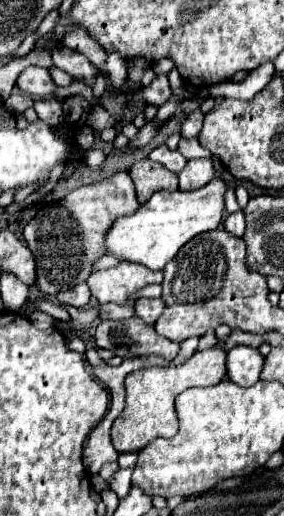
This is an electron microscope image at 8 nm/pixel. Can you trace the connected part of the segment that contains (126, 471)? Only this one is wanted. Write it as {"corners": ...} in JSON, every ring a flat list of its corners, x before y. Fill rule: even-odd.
{"corners":[[119,468,111,480,109,480,109,486,111,490,119,496,119,498,125,498,127,492,131,490,131,474,133,474,133,468]]}

